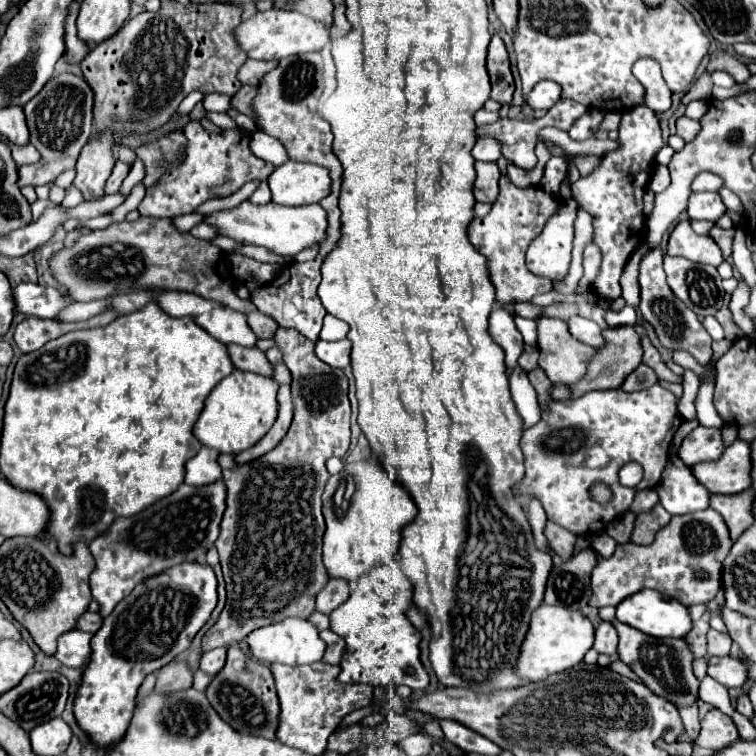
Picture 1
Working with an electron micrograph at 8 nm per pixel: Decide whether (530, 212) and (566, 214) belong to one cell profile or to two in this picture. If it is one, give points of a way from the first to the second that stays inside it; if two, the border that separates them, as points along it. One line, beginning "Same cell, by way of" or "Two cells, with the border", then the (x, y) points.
Two cells, with the border (528, 267), (526, 266), (526, 254), (529, 245), (541, 234), (545, 223), (548, 223), (548, 220), (557, 214), (560, 200)

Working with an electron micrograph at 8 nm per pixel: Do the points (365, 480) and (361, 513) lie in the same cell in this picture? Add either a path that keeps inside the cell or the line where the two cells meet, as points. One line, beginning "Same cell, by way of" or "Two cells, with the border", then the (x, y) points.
Same cell, by way of (368, 497)

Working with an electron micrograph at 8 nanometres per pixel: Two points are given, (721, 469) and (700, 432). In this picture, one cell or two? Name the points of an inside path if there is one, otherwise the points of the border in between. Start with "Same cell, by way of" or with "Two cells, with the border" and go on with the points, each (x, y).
Two cells, with the border (691, 468), (697, 465), (697, 463), (716, 461), (717, 459), (720, 459), (721, 455), (723, 455), (726, 448)

